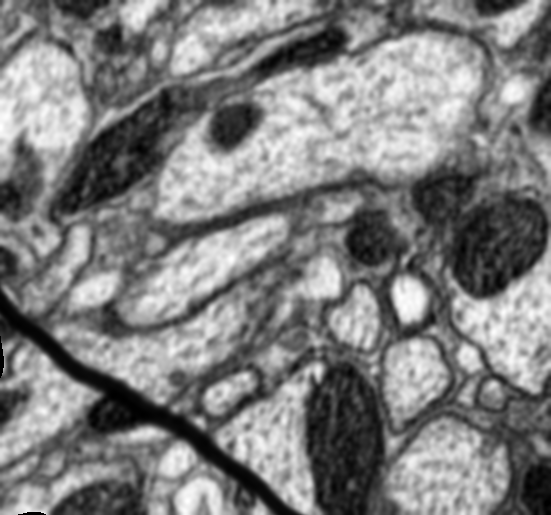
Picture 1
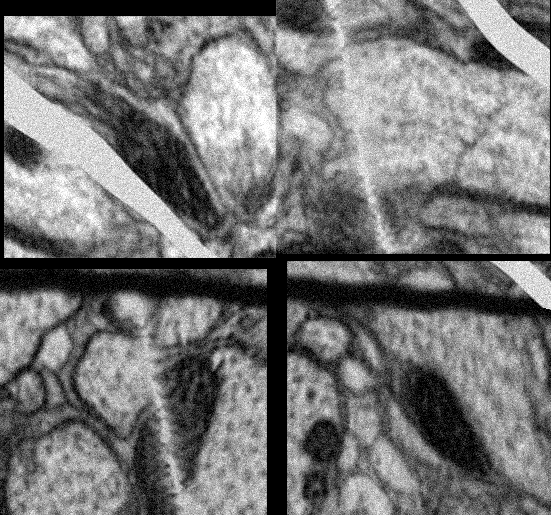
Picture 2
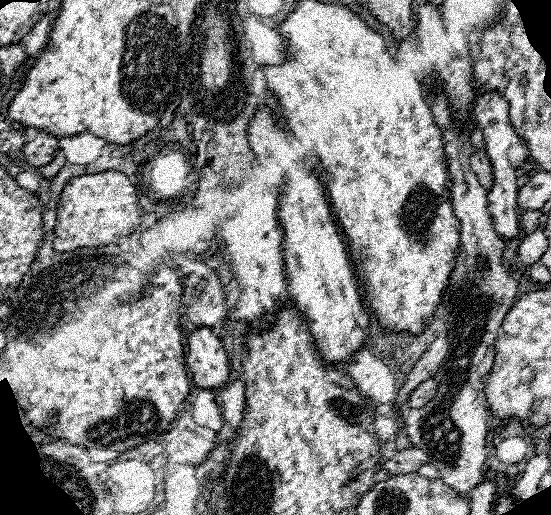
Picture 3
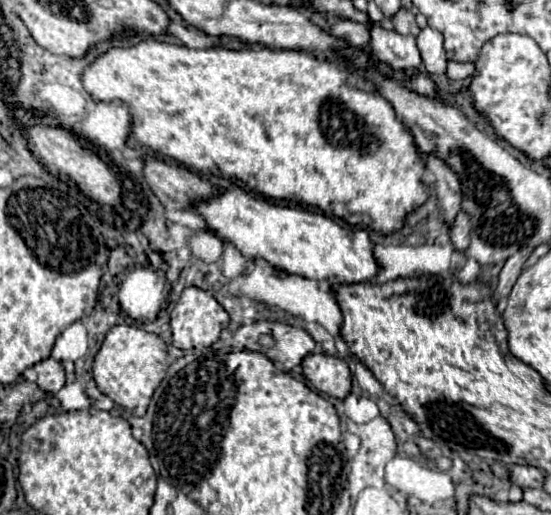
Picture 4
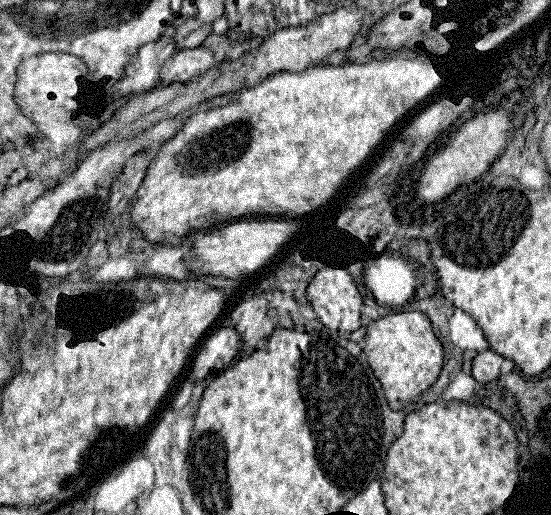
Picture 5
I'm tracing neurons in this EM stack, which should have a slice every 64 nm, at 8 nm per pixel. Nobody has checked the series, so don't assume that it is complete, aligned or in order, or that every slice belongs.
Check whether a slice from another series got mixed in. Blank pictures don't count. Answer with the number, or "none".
none

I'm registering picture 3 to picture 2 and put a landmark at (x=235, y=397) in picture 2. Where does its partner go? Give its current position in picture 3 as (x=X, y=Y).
(x=139, y=319)

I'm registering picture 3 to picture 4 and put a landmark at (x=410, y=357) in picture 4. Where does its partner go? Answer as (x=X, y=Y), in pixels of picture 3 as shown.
(x=288, y=423)

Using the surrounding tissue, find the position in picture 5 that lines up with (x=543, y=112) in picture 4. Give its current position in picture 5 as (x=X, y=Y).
(x=29, y=135)

